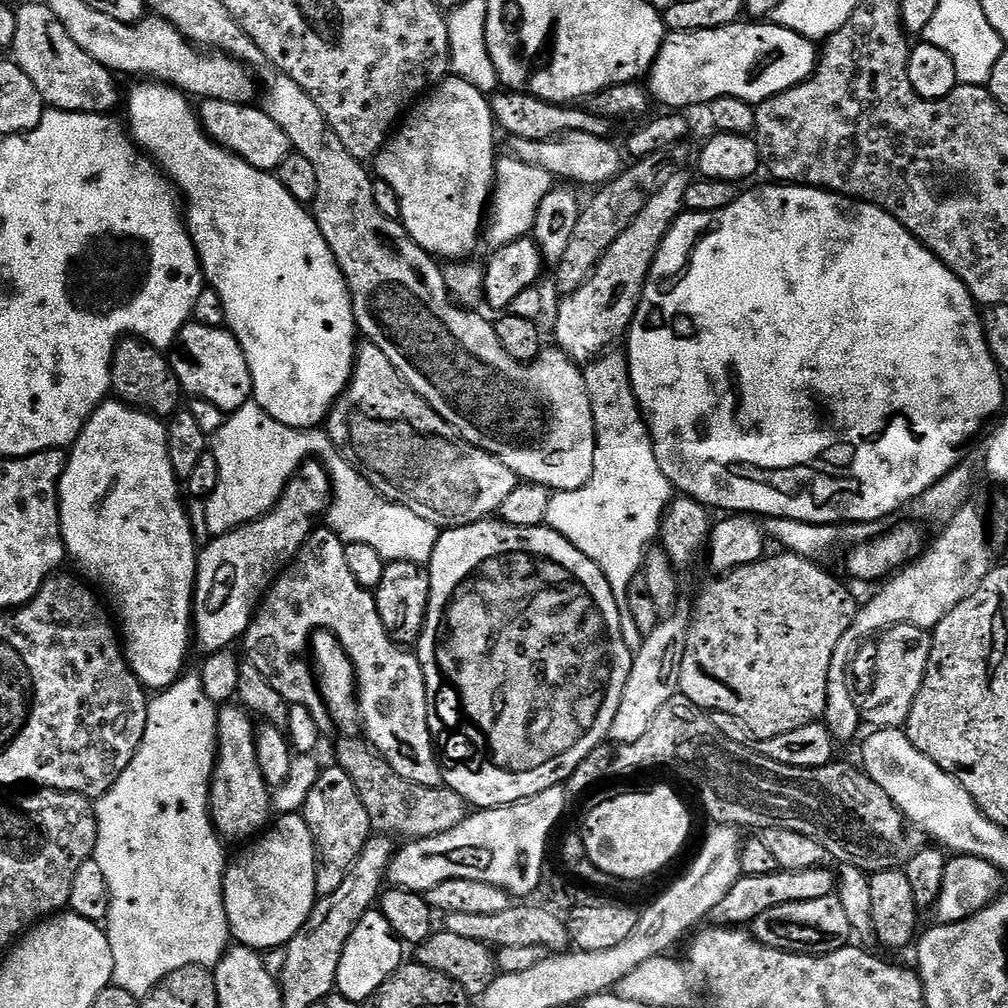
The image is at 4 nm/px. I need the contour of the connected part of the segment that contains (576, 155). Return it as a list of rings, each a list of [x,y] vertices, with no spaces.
[[[570,132],[563,138],[551,140],[515,138],[511,141],[511,155],[537,172],[545,173],[549,177],[557,176],[560,179],[557,181],[571,182],[573,185],[594,184],[593,186],[601,186],[615,179],[622,171],[620,152],[610,141],[611,139],[603,136],[585,132]]]

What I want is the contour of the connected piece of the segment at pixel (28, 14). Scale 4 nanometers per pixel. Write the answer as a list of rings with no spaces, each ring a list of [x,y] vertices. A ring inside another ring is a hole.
[[[45,3],[24,4],[15,9],[16,21],[14,22],[14,38],[10,45],[11,59],[30,78],[34,90],[40,95],[49,109],[62,112],[95,112],[97,114],[111,113],[111,108],[116,104],[117,77],[108,69],[102,67],[90,54],[86,54],[56,20],[50,18],[48,7]]]

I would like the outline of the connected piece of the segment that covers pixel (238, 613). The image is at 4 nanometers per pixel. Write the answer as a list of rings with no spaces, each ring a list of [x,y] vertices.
[[[305,462],[300,465],[298,474],[284,485],[279,500],[257,520],[251,520],[224,536],[209,539],[208,545],[203,545],[196,561],[196,587],[194,589],[194,640],[204,647],[205,653],[223,652],[232,643],[239,641],[264,595],[272,587],[277,575],[288,567],[293,556],[300,550],[301,544],[313,531],[312,519],[323,513],[330,503],[332,482],[328,471],[319,462]]]

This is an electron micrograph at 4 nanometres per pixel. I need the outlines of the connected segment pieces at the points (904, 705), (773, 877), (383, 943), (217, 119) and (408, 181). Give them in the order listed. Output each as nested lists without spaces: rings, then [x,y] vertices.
[[[893,624],[892,636],[880,648],[880,684],[868,700],[868,712],[860,712],[860,719],[869,729],[904,728],[918,690],[924,685],[928,659],[932,649],[931,635],[925,629],[909,624]]]
[[[821,866],[793,872],[777,870],[770,874],[741,875],[739,880],[733,880],[718,906],[712,908],[711,923],[716,926],[748,926],[754,918],[758,918],[758,914],[772,910],[782,902],[810,902],[810,898],[826,898],[833,895],[834,876],[826,869],[827,867]]]
[[[370,910],[354,926],[350,938],[346,942],[336,974],[335,991],[350,1002],[363,1005],[376,995],[377,990],[400,969],[405,963],[405,945],[390,930],[390,922],[378,910]]]
[[[204,100],[199,105],[198,117],[205,132],[222,147],[240,156],[250,166],[269,174],[275,173],[281,162],[290,155],[286,134],[263,112],[261,107],[231,104],[225,100]]]
[[[449,74],[435,85],[427,94],[420,97],[407,112],[404,113],[402,119],[395,125],[394,131],[385,140],[383,148],[376,153],[374,157],[374,165],[376,164],[375,175],[390,186],[390,190],[394,190],[394,194],[398,200],[400,207],[400,215],[398,217],[404,229],[408,232],[408,237],[413,240],[422,250],[426,250],[429,256],[444,260],[460,260],[463,256],[468,256],[476,248],[476,243],[481,243],[482,229],[486,224],[486,209],[490,204],[490,197],[494,191],[494,181],[496,178],[496,165],[498,163],[498,155],[496,156],[496,136],[498,137],[498,129],[496,120],[492,117],[492,107],[485,93],[479,92],[470,82],[466,82],[462,77],[455,74]]]

